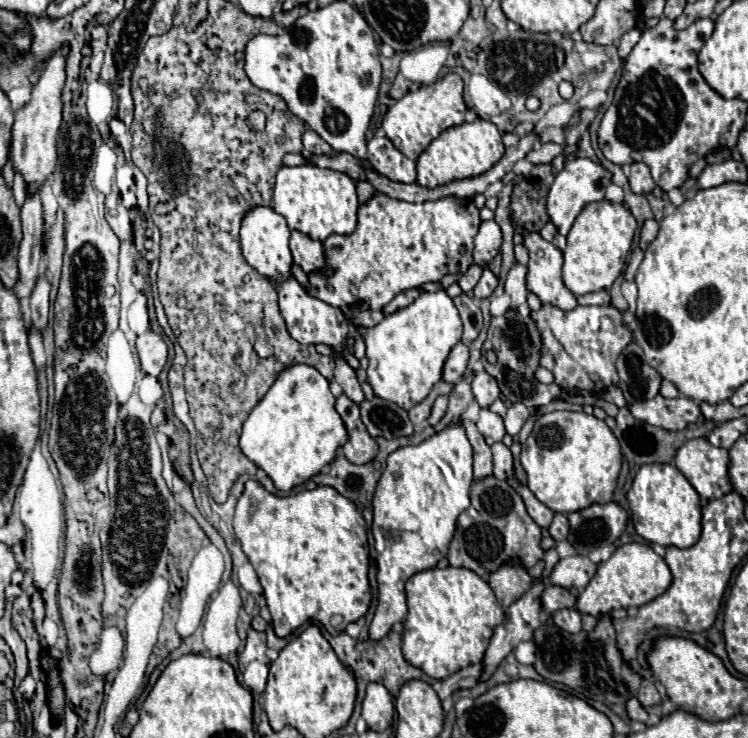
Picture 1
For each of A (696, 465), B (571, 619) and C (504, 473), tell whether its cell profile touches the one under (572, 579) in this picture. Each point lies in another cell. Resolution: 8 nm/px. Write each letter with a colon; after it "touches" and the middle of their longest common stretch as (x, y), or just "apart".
A: apart
B: apart
C: apart

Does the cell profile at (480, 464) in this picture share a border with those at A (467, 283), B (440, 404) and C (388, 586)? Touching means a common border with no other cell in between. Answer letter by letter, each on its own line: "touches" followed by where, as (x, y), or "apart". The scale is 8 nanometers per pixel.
A: apart
B: apart
C: touches (471, 448)

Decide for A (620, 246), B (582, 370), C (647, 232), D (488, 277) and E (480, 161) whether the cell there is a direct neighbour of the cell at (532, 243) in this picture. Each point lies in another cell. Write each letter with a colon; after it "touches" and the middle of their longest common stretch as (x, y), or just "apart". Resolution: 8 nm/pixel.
A: touches (562, 278)
B: touches (559, 307)
C: apart
D: apart
E: apart

